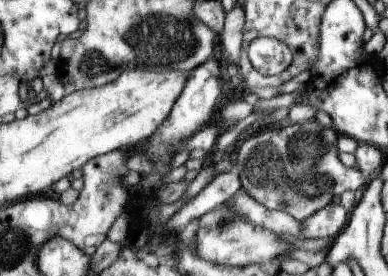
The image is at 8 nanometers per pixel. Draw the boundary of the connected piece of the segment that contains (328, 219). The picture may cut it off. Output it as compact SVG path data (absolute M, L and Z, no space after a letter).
M331 202L303 221L303 234L300 238L333 239L347 226L348 220L347 210L342 205Z

